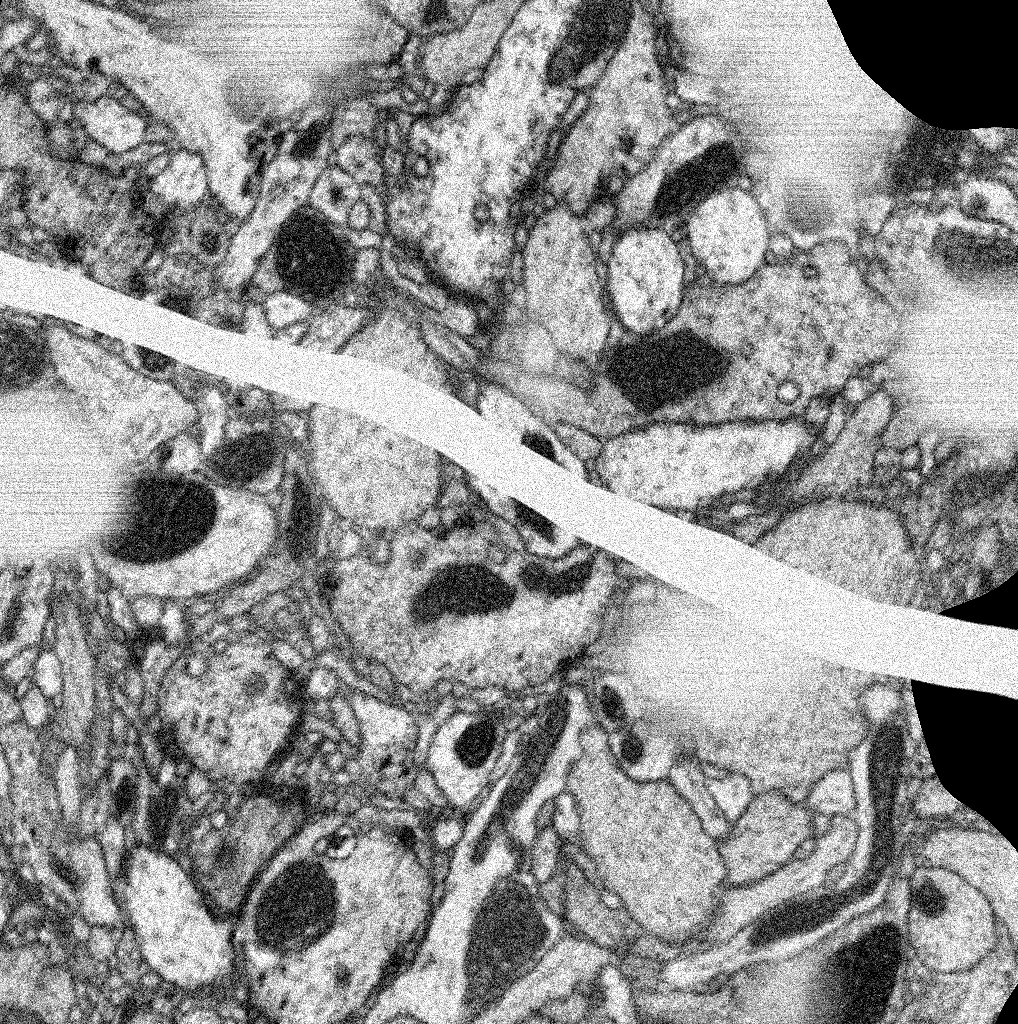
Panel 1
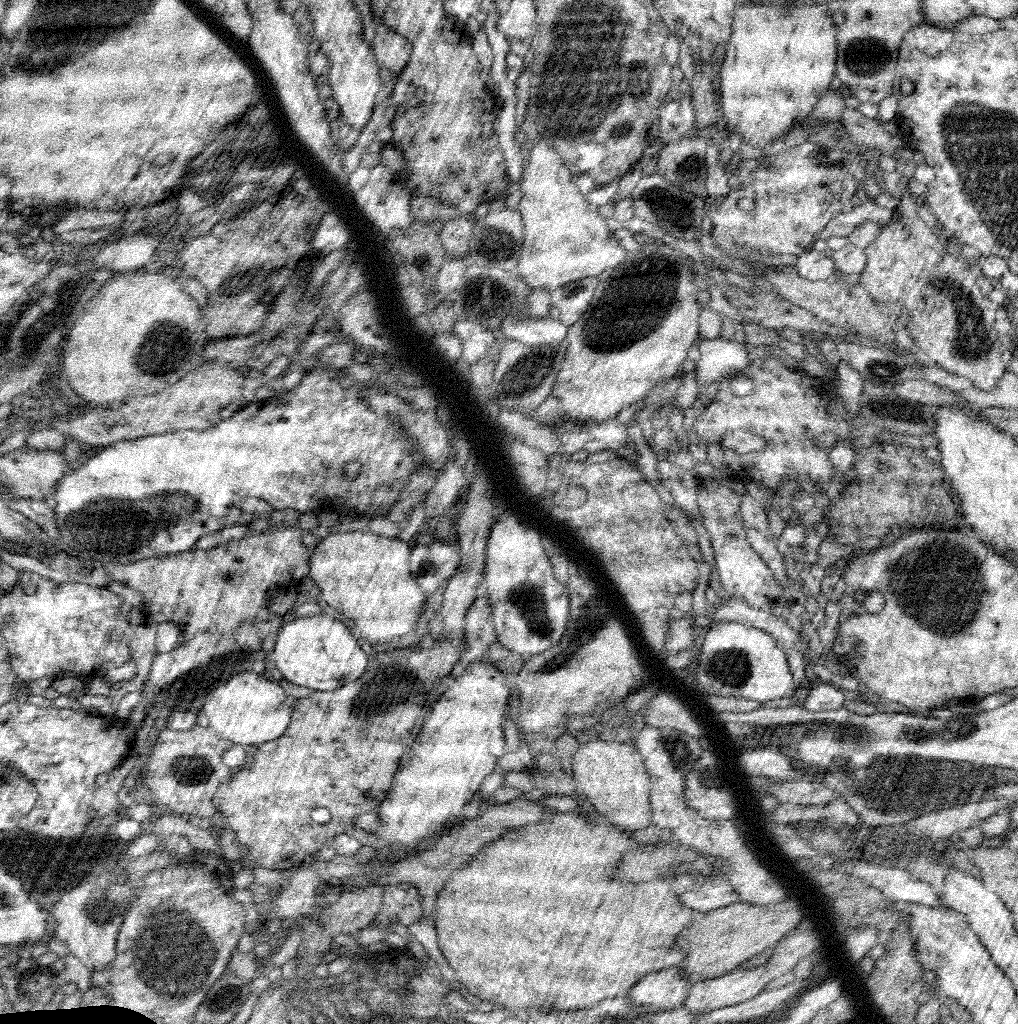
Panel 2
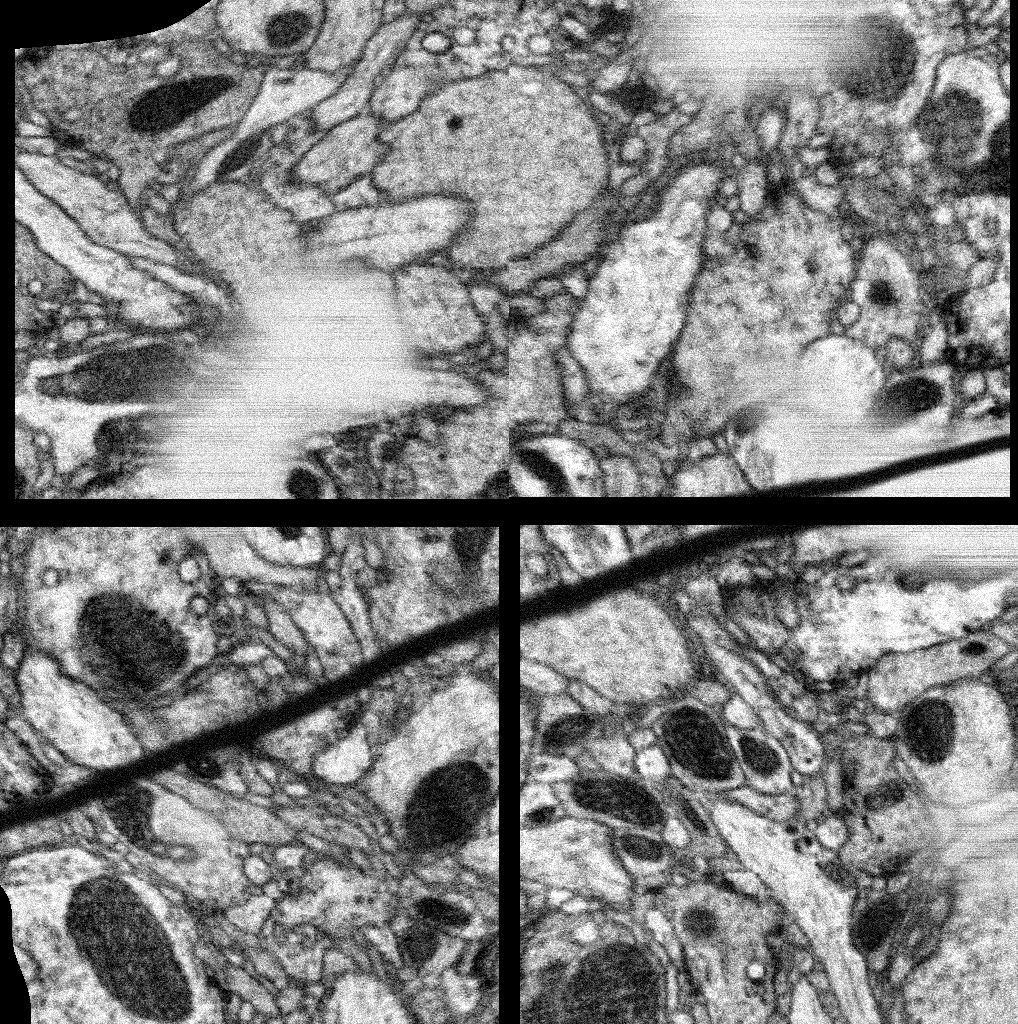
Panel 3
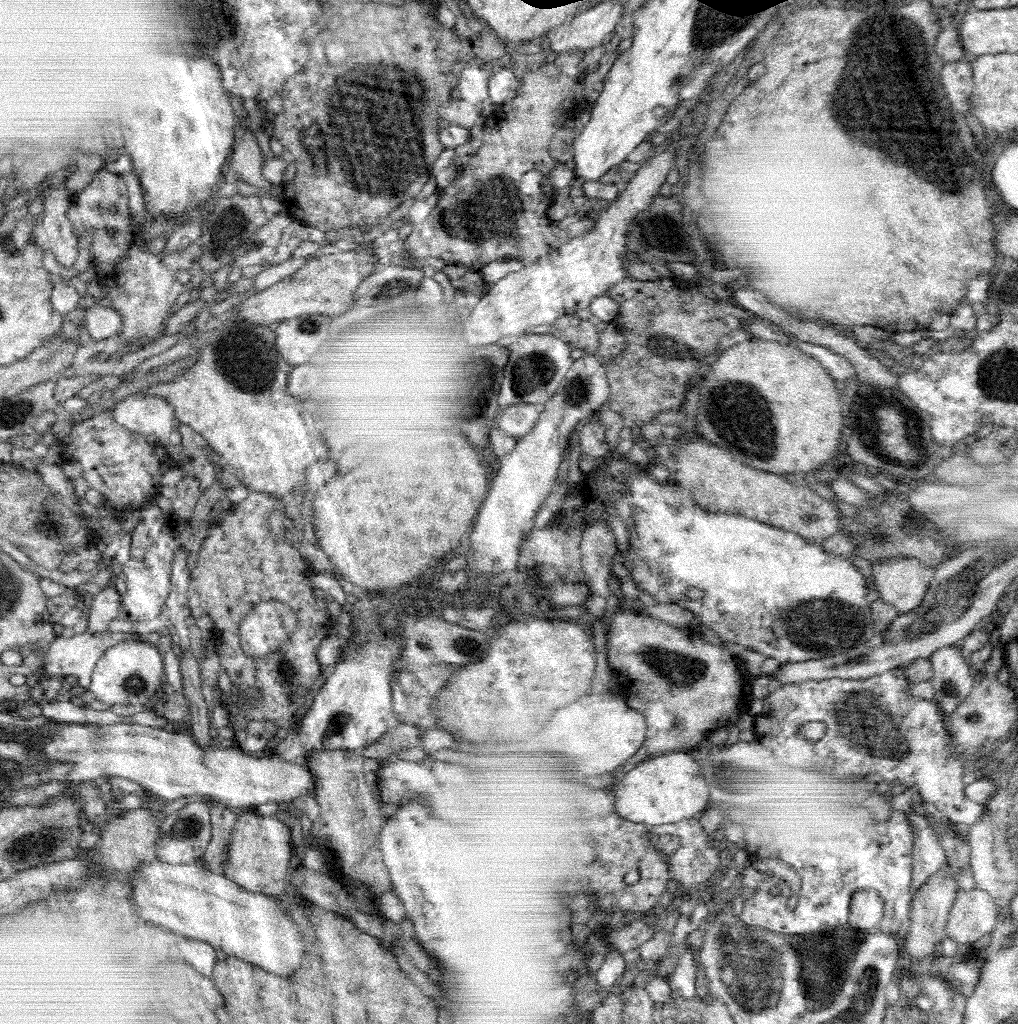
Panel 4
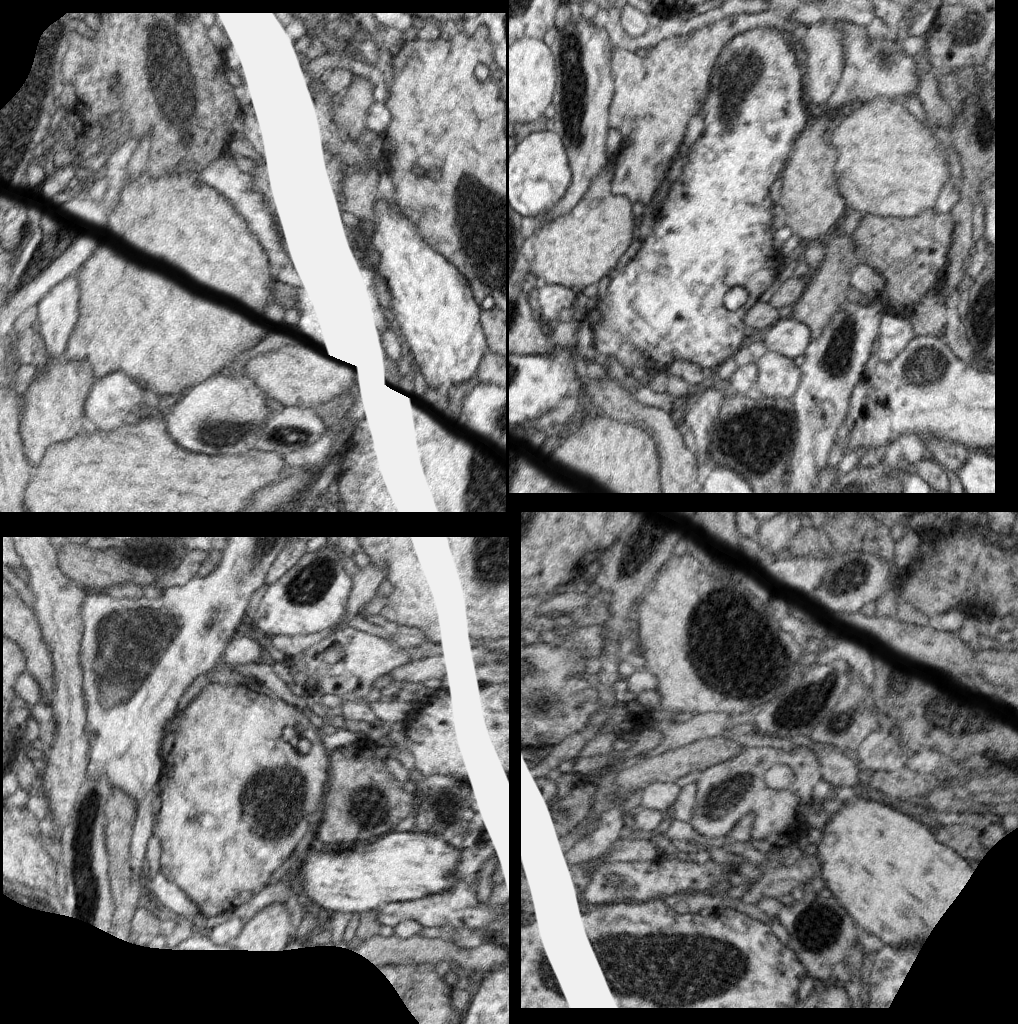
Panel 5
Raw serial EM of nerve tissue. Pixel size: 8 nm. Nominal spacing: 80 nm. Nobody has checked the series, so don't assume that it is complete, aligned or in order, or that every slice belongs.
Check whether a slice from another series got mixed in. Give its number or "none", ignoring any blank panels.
none

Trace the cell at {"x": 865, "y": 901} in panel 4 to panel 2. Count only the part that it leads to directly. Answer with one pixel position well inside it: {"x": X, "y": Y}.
{"x": 6, "y": 800}

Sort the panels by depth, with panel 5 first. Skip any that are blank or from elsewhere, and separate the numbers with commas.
5, 1, 2, 3, 4

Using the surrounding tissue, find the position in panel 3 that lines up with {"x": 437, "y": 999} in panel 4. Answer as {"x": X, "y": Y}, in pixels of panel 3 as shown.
{"x": 615, "y": 183}

